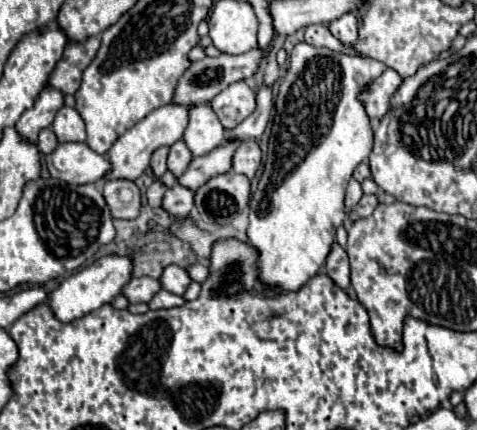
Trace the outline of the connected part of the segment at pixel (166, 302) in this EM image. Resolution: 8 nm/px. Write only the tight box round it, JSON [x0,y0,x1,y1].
[149,290,185,310]

